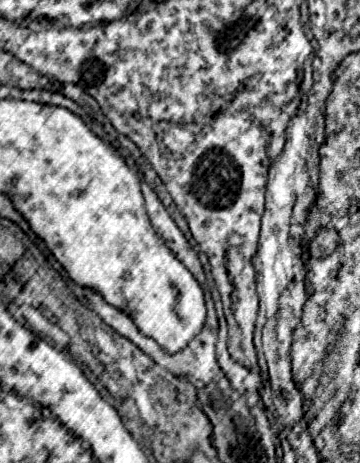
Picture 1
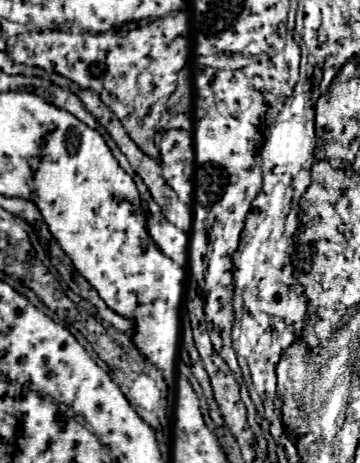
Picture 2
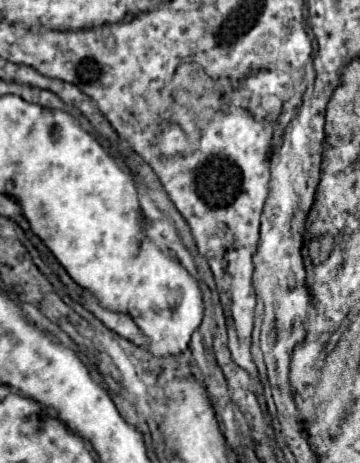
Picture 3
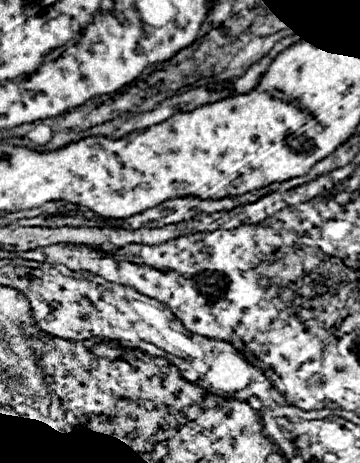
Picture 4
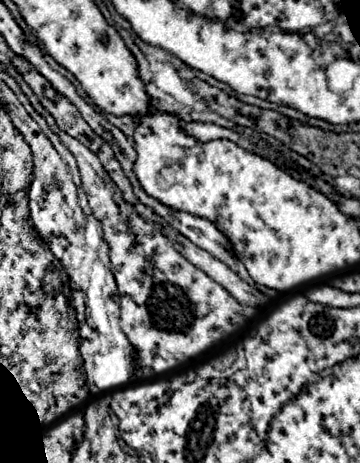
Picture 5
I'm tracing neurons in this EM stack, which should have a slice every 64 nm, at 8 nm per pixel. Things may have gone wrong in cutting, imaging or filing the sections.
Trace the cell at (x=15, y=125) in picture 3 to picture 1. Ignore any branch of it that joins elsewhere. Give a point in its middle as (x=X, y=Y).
(x=86, y=201)

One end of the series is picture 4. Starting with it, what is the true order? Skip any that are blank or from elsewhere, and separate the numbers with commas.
4, 2, 5, 3, 1

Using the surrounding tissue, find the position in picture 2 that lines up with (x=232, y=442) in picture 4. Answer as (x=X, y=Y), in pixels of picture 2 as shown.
(x=356, y=118)

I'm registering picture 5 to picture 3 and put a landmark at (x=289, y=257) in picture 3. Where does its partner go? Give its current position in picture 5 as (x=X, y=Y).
(x=75, y=263)

